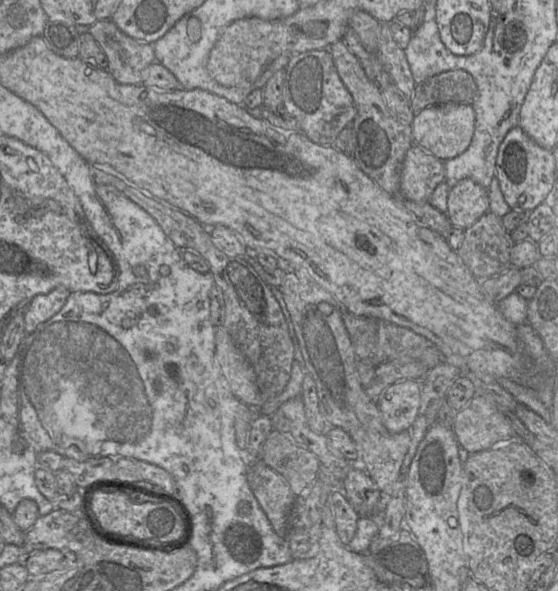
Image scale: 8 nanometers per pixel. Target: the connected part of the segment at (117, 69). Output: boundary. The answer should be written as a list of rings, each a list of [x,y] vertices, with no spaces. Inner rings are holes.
[[[100,20],[90,26],[94,37],[108,59],[107,71],[120,84],[142,85],[142,71],[156,61],[153,43],[140,42],[123,33],[112,20]]]

